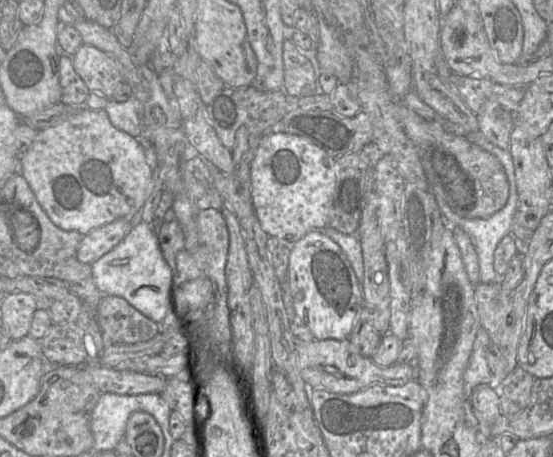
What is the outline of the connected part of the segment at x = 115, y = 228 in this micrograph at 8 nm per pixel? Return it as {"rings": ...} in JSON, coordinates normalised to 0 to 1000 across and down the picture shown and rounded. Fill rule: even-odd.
{"rings":[[[212,479],[148,519],[139,547],[139,567],[165,580],[206,543],[241,499],[237,484]]]}

